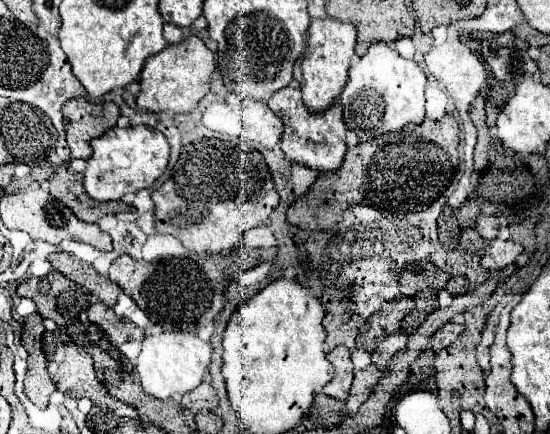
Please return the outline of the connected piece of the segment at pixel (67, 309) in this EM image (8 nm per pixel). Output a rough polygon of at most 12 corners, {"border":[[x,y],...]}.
{"border":[[51,269],[25,279],[17,295],[37,313],[69,327],[99,303],[89,291]]}

